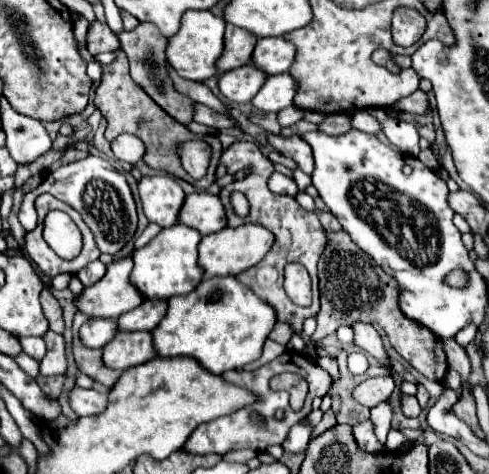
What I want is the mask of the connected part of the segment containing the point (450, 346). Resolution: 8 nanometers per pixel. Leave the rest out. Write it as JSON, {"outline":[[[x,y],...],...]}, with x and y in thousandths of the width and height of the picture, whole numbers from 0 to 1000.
{"outline":[[[910,715],[906,719],[906,736],[910,736],[910,749],[914,749],[914,766],[922,778],[930,778],[935,787],[943,787],[947,804],[955,800],[955,791],[963,787],[963,766],[959,766],[959,753],[951,745],[947,732],[939,732],[930,724],[930,715]]]}

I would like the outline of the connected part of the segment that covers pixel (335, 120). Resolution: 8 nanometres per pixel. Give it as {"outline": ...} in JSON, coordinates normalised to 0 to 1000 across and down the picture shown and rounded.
{"outline":[[[681,238],[669,243],[669,251],[652,264],[652,276],[669,281],[669,285],[697,285],[718,276],[718,259],[714,259],[714,243],[710,238]]]}

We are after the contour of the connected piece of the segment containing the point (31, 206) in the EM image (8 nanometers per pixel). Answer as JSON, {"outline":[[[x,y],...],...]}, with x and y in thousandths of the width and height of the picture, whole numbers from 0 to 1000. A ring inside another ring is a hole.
{"outline":[[[178,327],[166,340],[129,348],[112,361],[104,361],[88,386],[67,399],[63,407],[51,411],[43,445],[39,445],[39,466],[51,479],[51,487],[67,487],[76,479],[76,445],[72,445],[72,420],[80,407],[104,407],[108,416],[133,424],[149,441],[157,441],[178,470],[178,479],[190,487],[198,521],[207,534],[227,534],[235,538],[256,521],[256,513],[276,496],[280,487],[280,445],[276,445],[276,424],[268,411],[268,399],[260,390],[260,378],[252,365],[243,365],[223,340],[207,331]]]}

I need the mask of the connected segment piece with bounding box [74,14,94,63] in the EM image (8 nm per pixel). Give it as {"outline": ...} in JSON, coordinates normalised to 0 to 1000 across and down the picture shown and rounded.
{"outline":[[[162,30],[162,40],[151,55],[151,74],[157,86],[162,110],[166,112],[170,124],[178,129],[178,133],[186,131],[192,124],[178,105],[176,97],[176,70],[180,53],[182,46],[178,44],[178,40],[170,32]]]}

